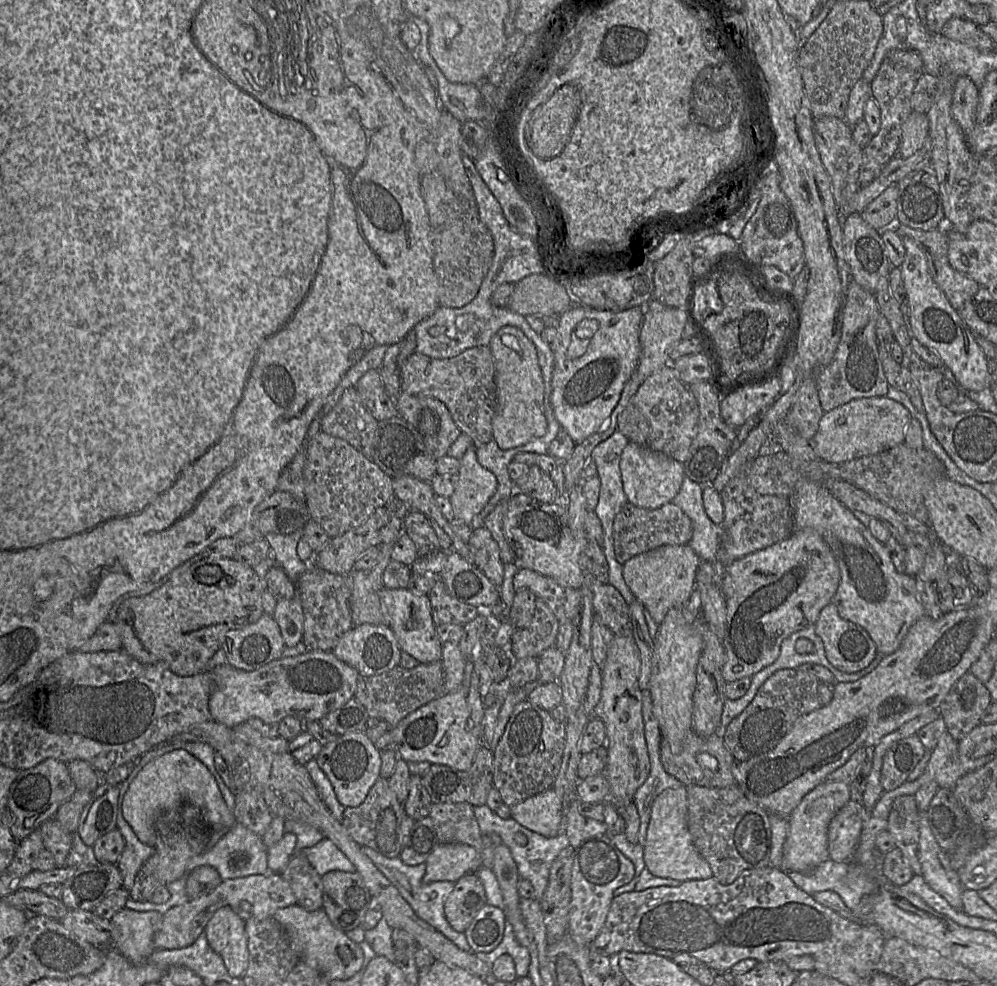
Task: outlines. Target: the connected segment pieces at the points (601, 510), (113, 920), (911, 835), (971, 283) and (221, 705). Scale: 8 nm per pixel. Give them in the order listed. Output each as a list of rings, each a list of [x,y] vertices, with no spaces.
[[[616,430],[609,438],[600,442],[591,453],[591,460],[595,462],[597,467],[597,476],[600,480],[600,493],[597,506],[594,513],[601,521],[603,528],[604,544],[603,550],[609,566],[608,584],[614,586],[623,596],[626,603],[630,605],[636,600],[623,577],[623,565],[619,563],[614,554],[613,548],[613,523],[615,516],[621,510],[622,506],[627,502],[627,497],[623,490],[623,484],[620,472],[620,456],[629,440],[618,430]]]
[[[123,907],[109,919],[111,948],[132,963],[143,963],[156,949],[153,937],[161,919],[162,914],[158,911]]]
[[[913,795],[898,796],[887,818],[887,831],[895,839],[909,866],[918,873],[918,844],[921,813]]]
[[[898,220],[888,228],[894,228],[902,239],[911,238],[921,248],[934,282],[956,311],[961,310],[981,288],[975,280],[951,266],[948,259],[949,238],[945,230],[912,229]]]
[[[320,650],[307,651],[295,657],[279,658],[255,671],[239,670],[227,662],[212,665],[208,670],[213,684],[209,701],[211,718],[228,727],[245,723],[251,718],[271,724],[278,724],[288,716],[297,717],[303,722],[318,721],[354,698],[359,677],[359,673],[353,667],[339,660],[332,651]]]

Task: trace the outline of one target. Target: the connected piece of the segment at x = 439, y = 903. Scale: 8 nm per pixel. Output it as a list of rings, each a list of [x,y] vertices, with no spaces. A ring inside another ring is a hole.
[[[365,846],[361,848],[362,852],[371,859],[373,864],[398,889],[401,896],[409,903],[419,918],[423,919],[440,931],[460,949],[464,951],[471,950],[464,932],[454,930],[448,923],[444,913],[444,903],[454,889],[454,881],[435,881],[428,884],[423,884],[422,878],[426,871],[425,863],[421,863],[419,865],[408,865],[405,864],[399,856],[395,858],[388,858],[372,848]]]

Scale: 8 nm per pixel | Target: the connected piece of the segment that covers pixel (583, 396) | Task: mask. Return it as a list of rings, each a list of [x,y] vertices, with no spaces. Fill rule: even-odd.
[[[582,305],[572,306],[557,318],[558,343],[554,352],[551,402],[558,423],[576,444],[603,429],[616,407],[641,355],[639,332],[642,320],[641,307],[612,312]],[[584,319],[597,320],[599,328],[585,354],[577,359],[569,359],[567,348],[571,339],[577,340],[574,330]]]

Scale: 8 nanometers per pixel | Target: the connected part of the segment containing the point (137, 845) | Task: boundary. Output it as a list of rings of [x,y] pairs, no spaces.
[[[118,812],[117,828],[125,840],[125,847],[116,865],[122,875],[122,887],[130,890],[139,869],[152,855],[154,846],[147,845],[137,838],[132,828],[122,818],[121,812]]]

